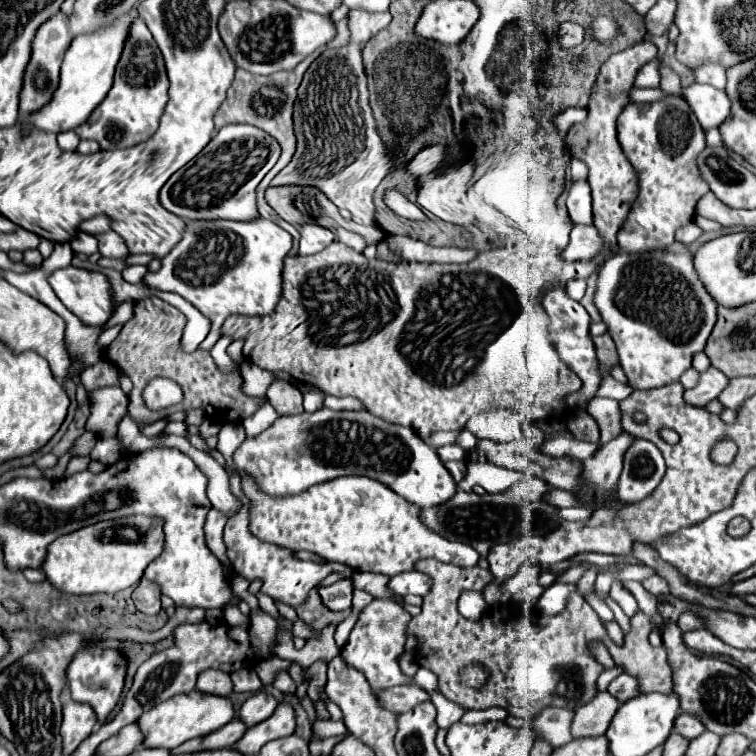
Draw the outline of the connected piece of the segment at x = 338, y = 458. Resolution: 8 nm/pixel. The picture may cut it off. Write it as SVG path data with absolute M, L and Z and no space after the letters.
M320 408L312 414L304 412L298 416L280 416L268 430L264 430L256 438L248 438L234 452L234 466L250 472L258 486L272 496L292 496L304 492L314 484L322 484L326 480L334 480L338 476L368 476L386 484L390 490L398 492L404 500L416 506L438 506L448 502L456 492L456 482L452 474L446 470L436 450L430 448L412 428L394 426L378 416L368 412L350 412L350 410L328 410Z

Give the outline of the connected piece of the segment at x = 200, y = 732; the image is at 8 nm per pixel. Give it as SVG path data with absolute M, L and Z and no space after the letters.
M192 690L188 694L176 694L170 700L158 704L150 712L144 712L140 716L140 728L146 736L144 746L148 748L178 748L186 740L206 736L210 732L216 732L224 724L228 724L234 718L234 702L224 696L214 696L214 694L204 694L198 690Z

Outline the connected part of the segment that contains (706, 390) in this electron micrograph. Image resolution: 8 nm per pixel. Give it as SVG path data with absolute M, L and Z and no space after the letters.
M708 368L708 372L700 374L696 388L684 392L684 400L686 404L692 404L692 406L704 406L710 400L714 400L726 388L726 384L728 384L728 378L720 370Z

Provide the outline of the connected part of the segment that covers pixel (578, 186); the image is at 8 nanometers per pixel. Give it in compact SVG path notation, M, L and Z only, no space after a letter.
M572 180L566 208L568 208L572 222L592 224L592 198L590 198L588 180Z

